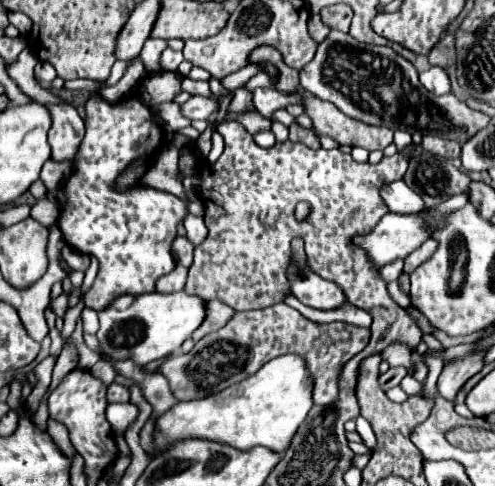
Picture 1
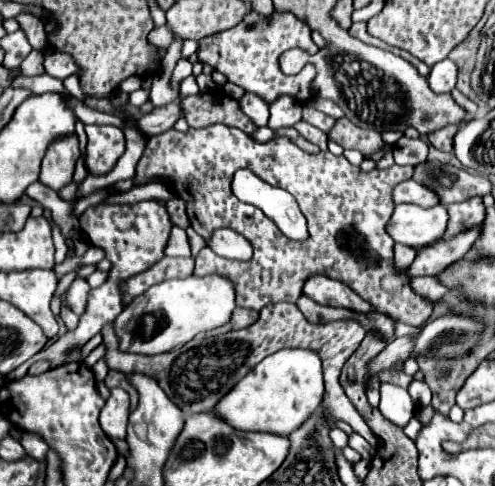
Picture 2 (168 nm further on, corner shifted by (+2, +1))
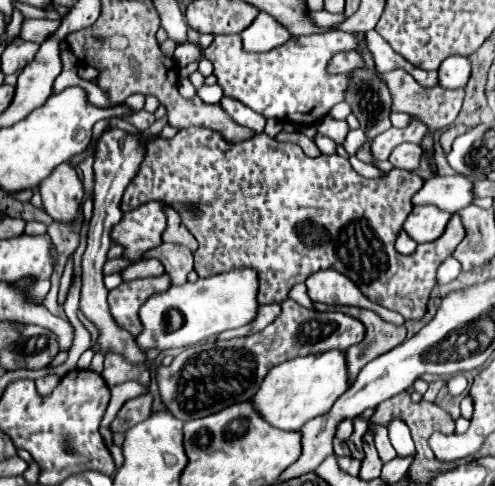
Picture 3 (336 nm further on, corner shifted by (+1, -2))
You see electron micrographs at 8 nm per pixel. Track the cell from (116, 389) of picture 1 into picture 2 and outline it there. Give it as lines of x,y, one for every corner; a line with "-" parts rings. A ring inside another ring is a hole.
110,389
110,397
100,413
100,427
110,439
126,439
130,399
124,389

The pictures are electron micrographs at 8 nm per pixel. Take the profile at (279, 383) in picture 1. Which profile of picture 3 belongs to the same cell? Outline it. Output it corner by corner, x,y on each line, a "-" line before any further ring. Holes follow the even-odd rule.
329,350
323,354
293,358
273,368
265,376
253,402
257,412
261,412
261,416
265,416
265,420
275,428
299,430
307,420
327,414
335,404
335,400
349,390
349,386
351,382
345,352

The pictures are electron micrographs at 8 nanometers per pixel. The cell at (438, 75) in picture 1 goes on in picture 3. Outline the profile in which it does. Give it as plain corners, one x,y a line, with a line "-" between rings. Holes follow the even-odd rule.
449,56
439,68
439,84
443,88
463,88
471,76
471,62
467,56

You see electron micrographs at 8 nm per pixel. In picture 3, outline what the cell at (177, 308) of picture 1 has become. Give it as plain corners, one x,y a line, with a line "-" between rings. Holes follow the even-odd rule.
233,268
229,272
199,278
183,286
171,286
167,292
151,296
141,308
143,332
137,338
139,348
185,348
197,344
209,336
221,334
229,328
239,328
255,320
257,316
257,292
259,278
253,268

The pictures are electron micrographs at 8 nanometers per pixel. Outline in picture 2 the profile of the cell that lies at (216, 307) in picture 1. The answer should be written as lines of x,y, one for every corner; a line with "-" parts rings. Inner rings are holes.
236,307
234,311
232,311
232,317
230,317
230,325
232,325
232,329
240,329
240,327
248,327
248,325
252,325
254,321
258,318
259,313

